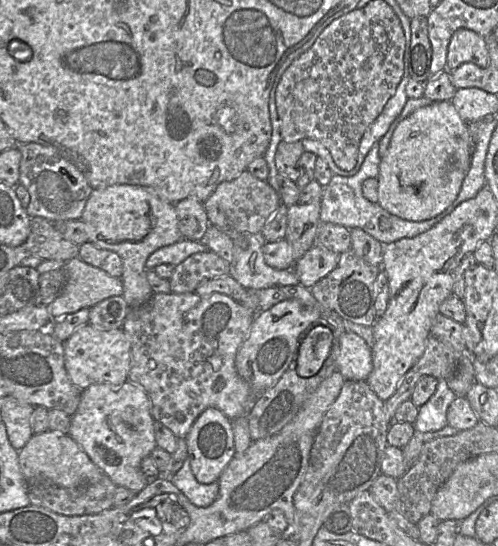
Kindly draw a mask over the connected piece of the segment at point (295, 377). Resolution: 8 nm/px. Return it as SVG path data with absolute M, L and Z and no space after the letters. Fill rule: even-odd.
M330 311L329 313L321 313L320 318L313 325L324 325L333 331L333 342L330 354L315 375L301 377L296 370L298 352L294 353L292 361L278 381L272 387L258 395L252 404L252 408L248 414L249 433L252 441L269 437L280 431L295 416L307 397L314 392L326 378L337 370L336 359L340 349L339 337L346 331L346 321L347 320L343 319L338 314Z

